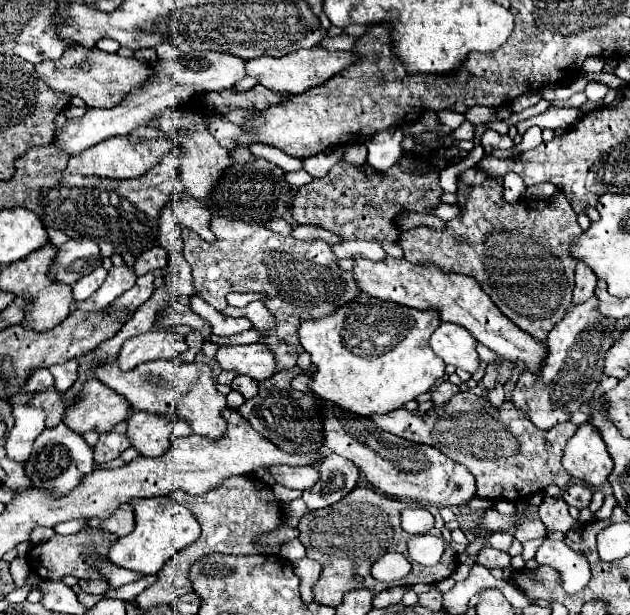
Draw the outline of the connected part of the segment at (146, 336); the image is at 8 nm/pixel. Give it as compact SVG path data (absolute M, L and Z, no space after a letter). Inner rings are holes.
M151 329L149 333L141 333L123 343L119 351L121 369L129 371L145 361L153 359L177 359L187 351L185 337L167 331L167 329Z

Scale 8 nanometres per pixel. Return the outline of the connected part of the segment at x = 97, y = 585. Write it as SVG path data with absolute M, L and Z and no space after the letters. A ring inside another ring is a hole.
M78 579L80 588L89 594L100 595L109 589L109 585L102 580Z

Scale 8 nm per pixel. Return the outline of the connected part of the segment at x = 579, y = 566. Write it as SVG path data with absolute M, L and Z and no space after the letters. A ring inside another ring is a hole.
M545 539L537 549L535 561L539 565L549 565L561 573L561 587L567 593L579 593L591 579L589 563L585 555L575 553L565 541Z

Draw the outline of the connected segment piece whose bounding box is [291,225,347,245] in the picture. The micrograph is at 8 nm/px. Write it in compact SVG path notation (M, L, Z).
M297 225L291 233L295 239L323 239L327 243L343 243L347 241L345 237L339 237L335 233L329 233L327 229L319 229L317 225Z

